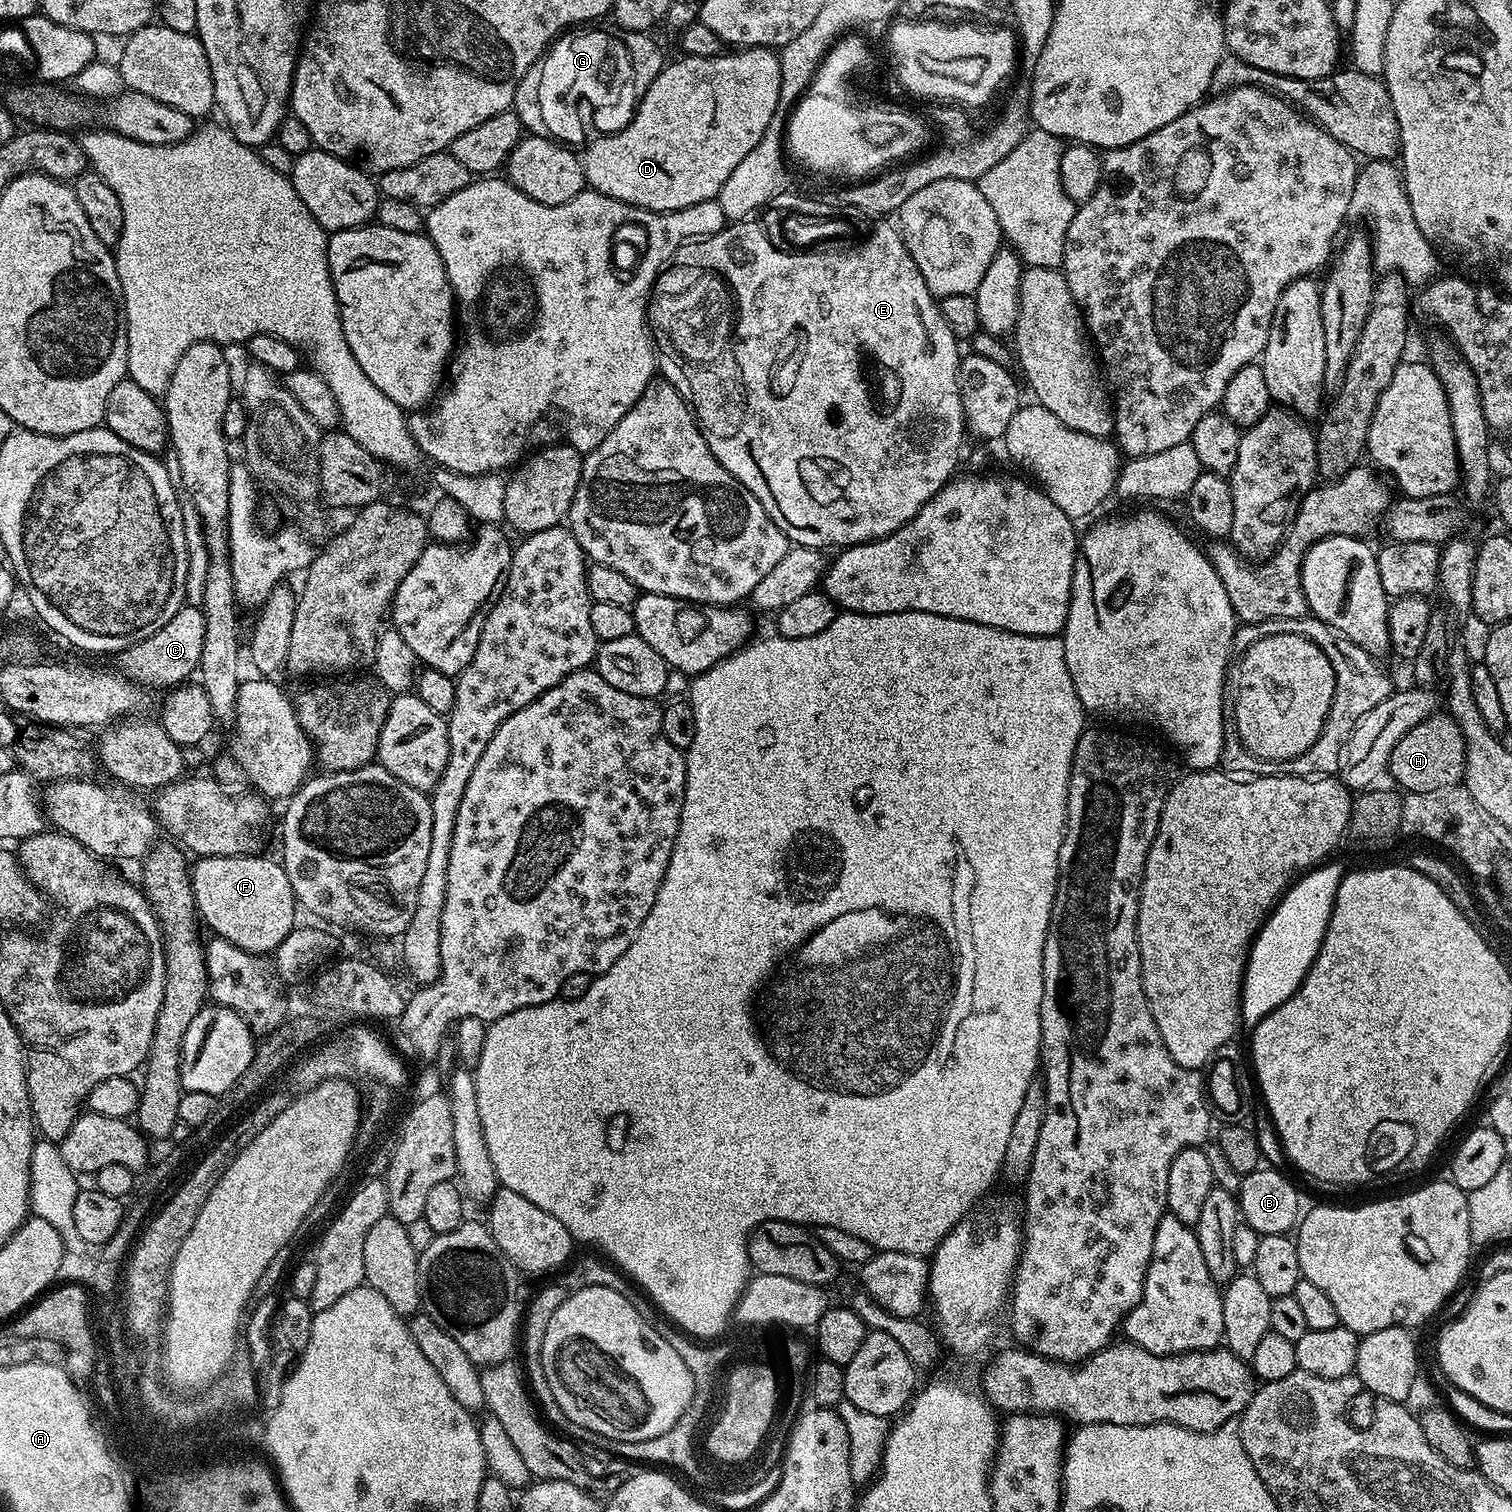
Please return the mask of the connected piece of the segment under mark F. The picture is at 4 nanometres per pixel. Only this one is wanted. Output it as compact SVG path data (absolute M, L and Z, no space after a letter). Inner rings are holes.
M265 854L246 856L202 856L191 865L192 889L196 899L196 911L203 923L219 939L230 942L247 952L275 953L277 946L297 927L296 895L286 878L286 870L279 859L271 860Z

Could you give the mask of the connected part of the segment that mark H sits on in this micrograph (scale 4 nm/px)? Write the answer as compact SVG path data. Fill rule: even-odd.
M1437 710L1430 718L1418 722L1410 734L1403 736L1390 754L1387 775L1393 776L1405 793L1429 792L1443 788L1455 788L1464 779L1464 739L1458 722L1447 711Z

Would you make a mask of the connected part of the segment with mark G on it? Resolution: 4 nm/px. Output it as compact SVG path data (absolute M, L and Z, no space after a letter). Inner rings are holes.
M596 26L589 32L580 32L584 30L568 30L563 33L559 38L552 41L547 52L537 60L534 66L530 66L530 70L522 78L522 82L516 91L516 102L514 111L521 125L533 136L547 136L565 146L577 146L576 144L583 145L585 143L584 135L593 128L593 133L607 134L609 132L621 132L629 122L631 122L633 115L636 111L638 103L638 88L636 92L636 68L632 65L632 52L619 40L616 36L611 36L608 32L599 32Z

